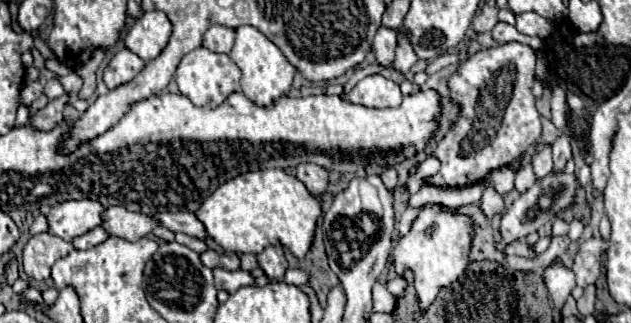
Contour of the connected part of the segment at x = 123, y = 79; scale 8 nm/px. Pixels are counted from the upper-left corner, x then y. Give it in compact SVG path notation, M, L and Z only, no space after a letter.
M120 49L118 53L114 53L110 65L104 71L104 83L108 89L116 89L132 81L142 69L144 69L144 61L136 53L128 49Z

